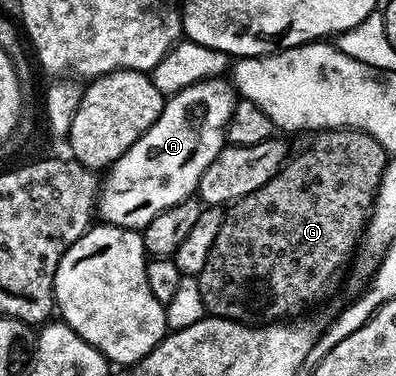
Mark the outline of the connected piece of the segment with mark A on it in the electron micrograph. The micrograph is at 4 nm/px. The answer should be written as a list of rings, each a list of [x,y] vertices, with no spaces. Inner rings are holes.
[[[209,78],[205,82],[196,82],[195,84],[191,84],[191,88],[183,88],[183,92],[172,95],[166,101],[163,112],[157,117],[155,124],[151,124],[151,128],[147,128],[147,132],[143,132],[143,136],[139,136],[139,140],[135,140],[135,144],[131,144],[131,148],[127,148],[127,152],[123,152],[123,156],[119,156],[119,160],[115,160],[113,165],[108,167],[107,173],[104,175],[106,178],[103,178],[103,181],[100,183],[99,193],[95,203],[95,210],[99,215],[100,221],[110,226],[144,231],[145,226],[151,224],[151,220],[155,220],[155,216],[159,216],[159,212],[163,212],[175,204],[186,202],[188,198],[194,197],[197,193],[197,185],[201,182],[203,172],[207,172],[207,164],[211,164],[211,160],[215,160],[215,156],[219,156],[219,152],[225,149],[227,145],[225,130],[229,127],[234,105],[235,91],[228,81],[221,78]]]

